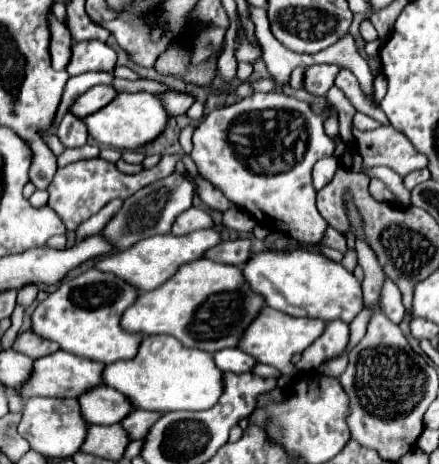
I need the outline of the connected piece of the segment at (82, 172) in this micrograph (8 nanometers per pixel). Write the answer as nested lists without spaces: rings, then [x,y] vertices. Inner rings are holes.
[[[162,156],[162,160],[150,168],[150,170],[142,170],[138,174],[122,174],[116,170],[116,166],[112,162],[100,160],[100,158],[92,158],[92,160],[80,160],[74,164],[68,164],[64,168],[58,168],[52,184],[48,186],[48,194],[50,200],[48,204],[56,210],[56,214],[62,218],[62,222],[66,224],[68,230],[76,230],[76,226],[80,222],[84,222],[84,218],[90,218],[92,214],[96,214],[96,210],[100,210],[106,202],[110,202],[112,198],[128,198],[134,192],[138,192],[140,188],[166,178],[174,172],[174,164],[176,164],[178,156]]]

